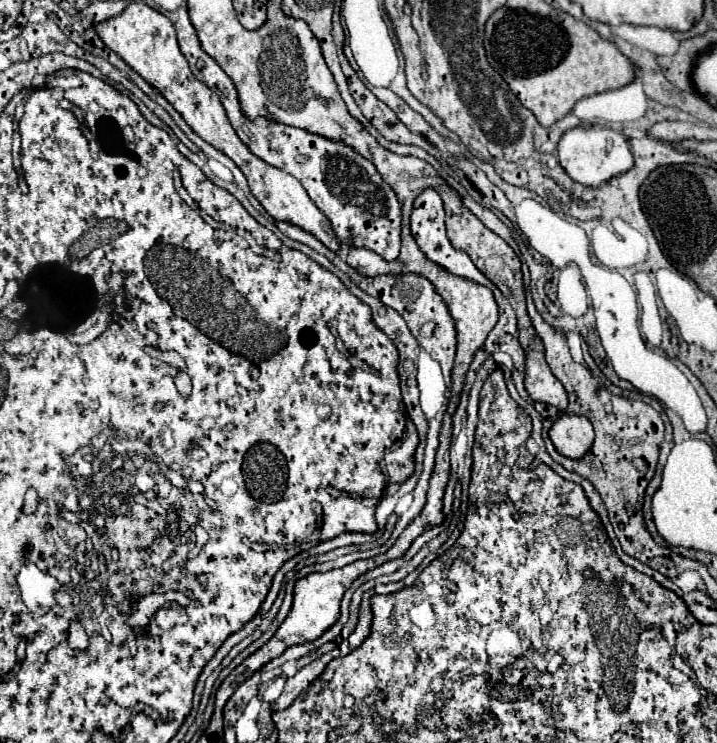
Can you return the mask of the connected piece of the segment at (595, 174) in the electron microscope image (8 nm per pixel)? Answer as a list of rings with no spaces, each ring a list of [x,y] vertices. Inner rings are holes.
[[[577,126],[567,130],[559,140],[559,164],[569,174],[571,180],[587,186],[597,188],[599,184],[611,180],[617,174],[627,172],[633,166],[633,156],[629,152],[627,138],[617,130],[607,130],[599,126]]]

